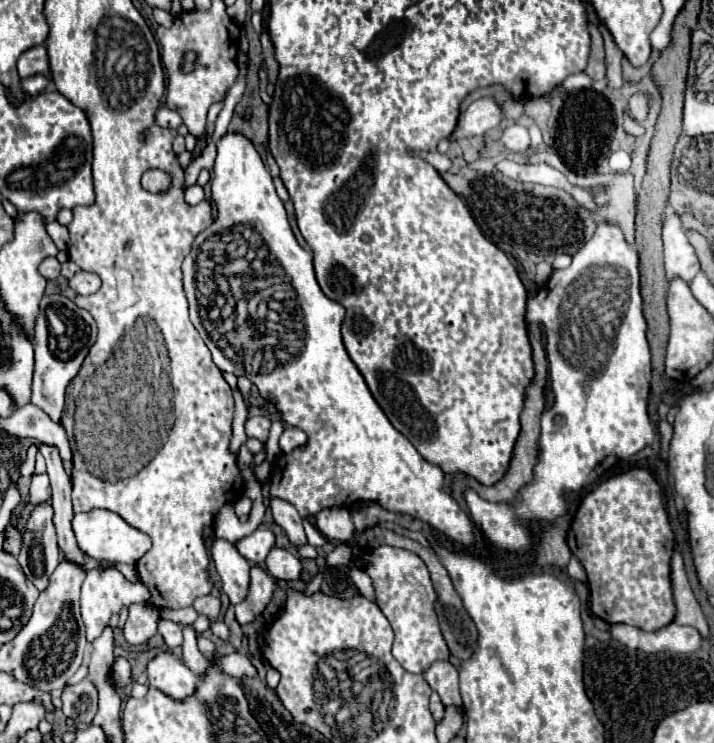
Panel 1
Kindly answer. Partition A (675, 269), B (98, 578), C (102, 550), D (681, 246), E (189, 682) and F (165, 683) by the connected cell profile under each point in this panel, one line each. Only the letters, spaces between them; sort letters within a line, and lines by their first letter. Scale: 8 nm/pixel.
A D
B
C
E F

